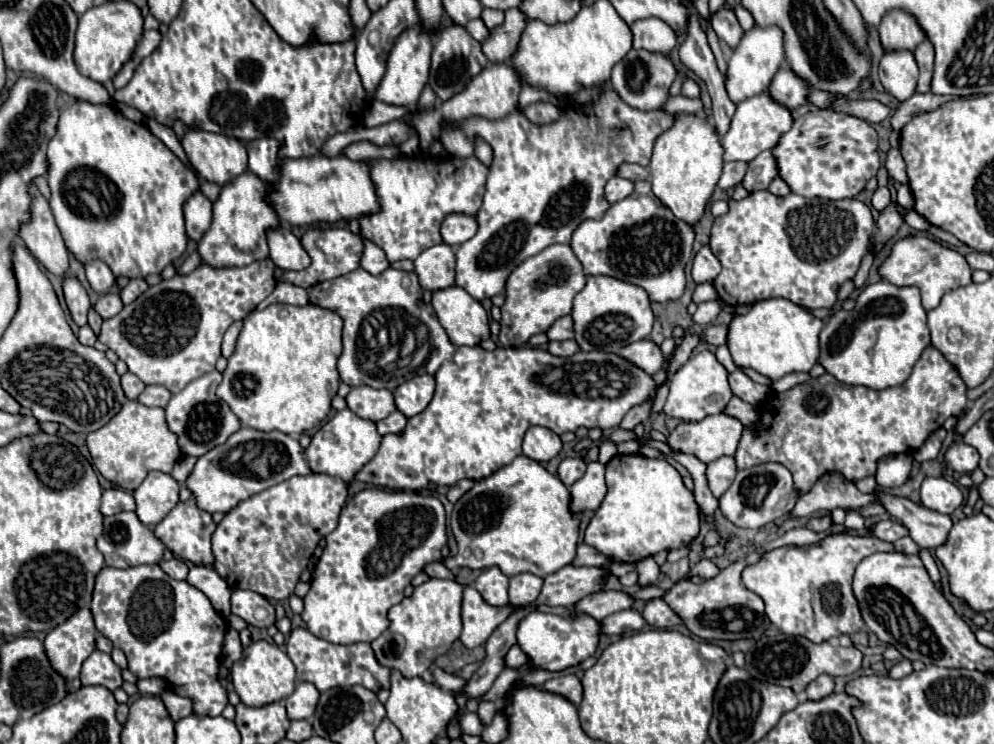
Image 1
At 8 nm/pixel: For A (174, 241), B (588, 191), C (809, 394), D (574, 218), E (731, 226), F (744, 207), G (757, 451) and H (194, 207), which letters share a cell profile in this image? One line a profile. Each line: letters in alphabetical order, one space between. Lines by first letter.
A
B D
C G
E F
H

